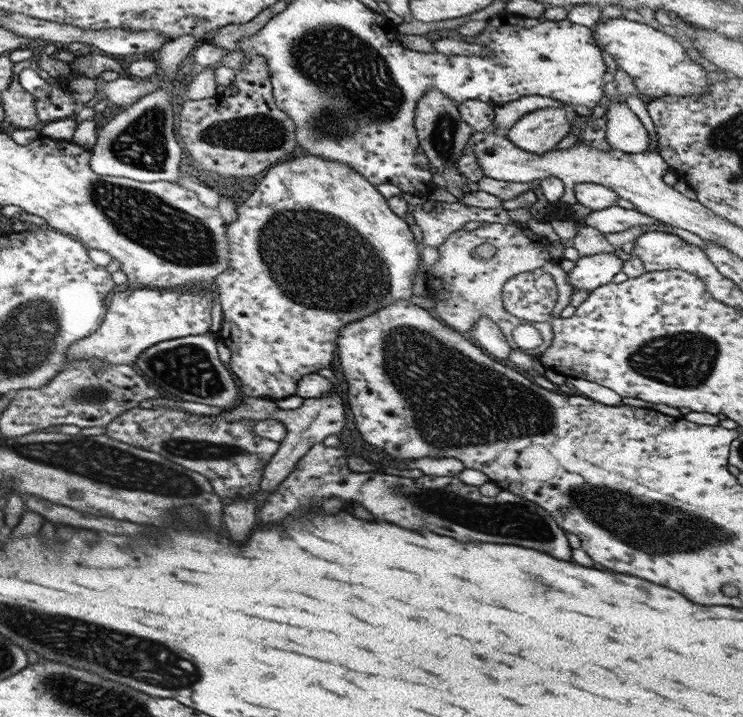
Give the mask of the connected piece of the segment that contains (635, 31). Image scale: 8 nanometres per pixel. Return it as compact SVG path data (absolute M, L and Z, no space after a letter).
M621 16L608 18L602 23L595 22L591 36L597 42L597 46L602 46L613 58L616 66L634 81L638 94L649 96L649 101L655 101L664 95L699 97L711 88L712 80L705 77L708 70L687 59L683 46L659 30Z

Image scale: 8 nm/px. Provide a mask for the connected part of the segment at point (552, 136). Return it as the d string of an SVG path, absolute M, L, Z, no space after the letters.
M568 106L539 108L525 113L511 125L505 137L517 148L529 154L541 154L555 149L556 144L568 134L571 119L577 115Z

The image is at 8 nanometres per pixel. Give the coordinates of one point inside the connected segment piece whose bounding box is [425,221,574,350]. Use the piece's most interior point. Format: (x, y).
(463, 286)

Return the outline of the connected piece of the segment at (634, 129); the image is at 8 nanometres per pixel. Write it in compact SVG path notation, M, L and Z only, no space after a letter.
M609 97L610 103L605 110L605 140L612 149L639 154L647 150L649 138L639 119L631 112L627 104L616 103Z

